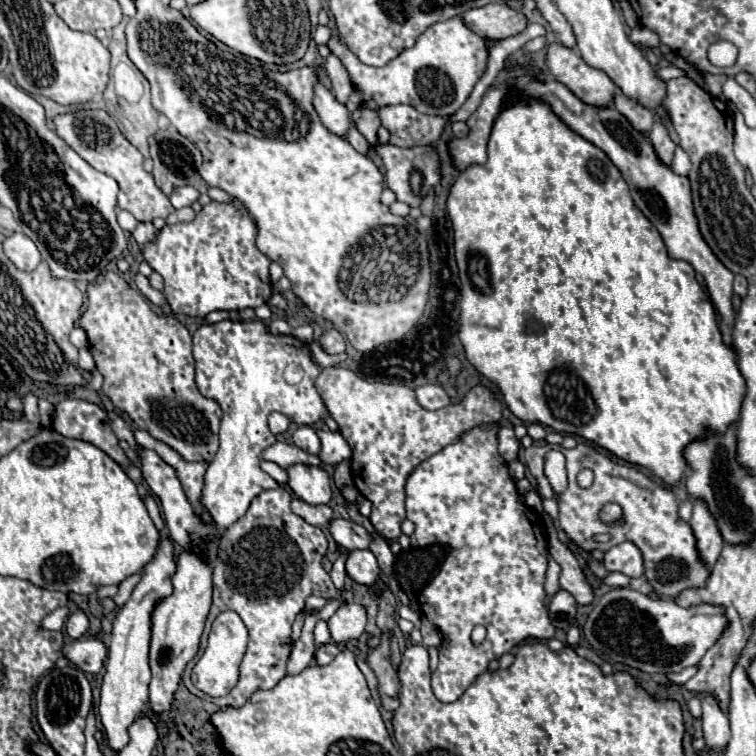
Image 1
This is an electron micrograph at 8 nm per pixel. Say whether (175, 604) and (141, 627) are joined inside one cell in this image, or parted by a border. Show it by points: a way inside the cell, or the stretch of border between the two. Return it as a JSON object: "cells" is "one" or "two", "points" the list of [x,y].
{"cells":"two","points":[[150,666],[149,654],[153,610],[156,610],[159,602],[164,601],[166,597],[171,596],[173,593],[172,579],[176,572],[176,565]]}

